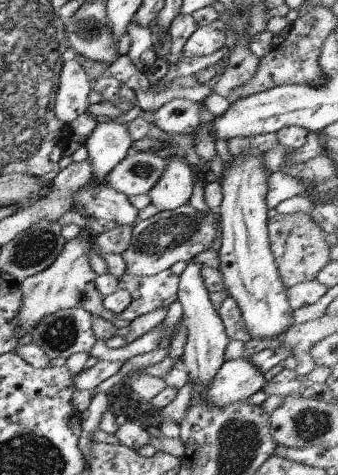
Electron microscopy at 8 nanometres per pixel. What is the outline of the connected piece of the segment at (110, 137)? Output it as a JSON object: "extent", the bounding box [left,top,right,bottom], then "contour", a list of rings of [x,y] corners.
{"extent":[84,118,131,182],"contour":[[[111,118],[97,122],[84,141],[92,167],[91,182],[105,182],[106,175],[126,156],[131,142],[126,124]]]}

